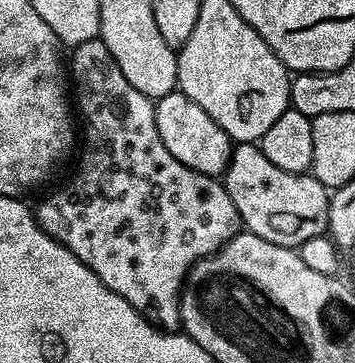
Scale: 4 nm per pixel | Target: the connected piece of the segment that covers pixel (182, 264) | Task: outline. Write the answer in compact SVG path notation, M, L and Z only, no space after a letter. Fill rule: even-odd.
M97 38L90 42L82 42L75 45L71 52L70 84L74 89L74 104L78 109L79 119L80 116L84 119L84 136L82 132L84 153L80 156L80 165L77 166L72 181L62 185L57 192L50 193L40 205L35 205L34 215L40 223L40 229L47 236L54 238L62 246L66 246L66 250L70 250L70 254L74 254L74 258L78 258L78 262L85 264L107 288L114 290L114 294L126 298L126 302L130 302L130 306L134 306L134 310L141 312L157 328L166 332L179 333L182 328L180 323L180 289L184 286L184 278L188 274L188 269L197 260L217 252L227 240L234 238L236 233L241 231L240 215L234 202L230 202L230 194L224 189L223 183L217 177L207 176L204 173L199 173L198 170L187 168L178 158L174 158L174 155L170 154L166 146L163 145L162 138L159 137L158 126L155 125L155 103L146 94L134 90L134 86L130 86L130 82L126 82L126 74L122 74L122 70L118 70L118 62L114 62L114 58L110 54L110 50L106 50L103 40Z

